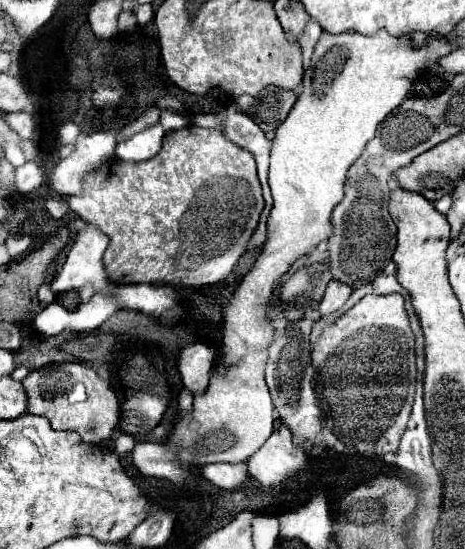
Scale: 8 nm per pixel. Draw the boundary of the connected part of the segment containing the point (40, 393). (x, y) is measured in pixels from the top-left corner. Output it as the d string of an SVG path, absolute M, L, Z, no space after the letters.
M52 363L32 371L22 383L28 393L28 413L46 417L52 429L80 433L86 443L108 439L120 421L118 393L112 391L92 367L82 363Z

